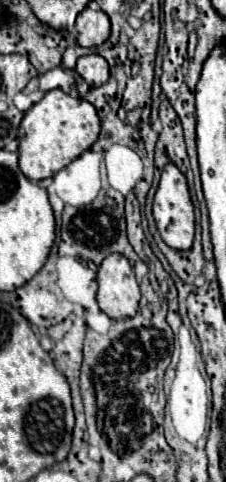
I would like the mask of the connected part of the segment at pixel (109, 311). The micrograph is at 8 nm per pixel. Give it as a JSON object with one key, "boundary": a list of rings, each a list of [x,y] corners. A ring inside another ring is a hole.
{"boundary":[[[112,253],[98,267],[96,301],[110,319],[124,319],[136,315],[140,289],[132,265],[124,255]]]}

